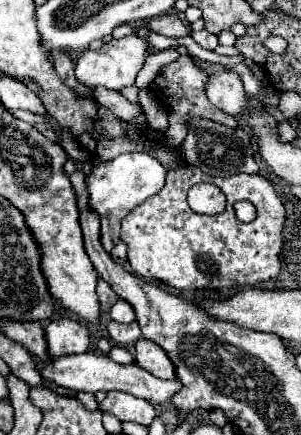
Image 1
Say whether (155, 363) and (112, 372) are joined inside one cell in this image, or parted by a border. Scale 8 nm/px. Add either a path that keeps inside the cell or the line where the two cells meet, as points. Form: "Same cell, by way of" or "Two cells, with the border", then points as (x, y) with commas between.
Two cells, with the border (134, 363), (137, 363), (147, 372), (151, 372), (157, 378), (162, 378), (163, 380), (177, 379)

